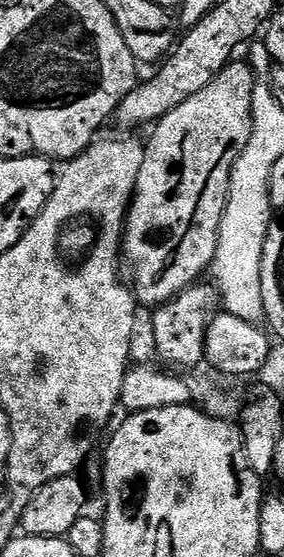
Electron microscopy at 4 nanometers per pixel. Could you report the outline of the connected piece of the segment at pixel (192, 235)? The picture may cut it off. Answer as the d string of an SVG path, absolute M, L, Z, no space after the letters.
M230 62L218 76L212 80L207 86L203 86L203 90L199 90L199 94L187 98L187 102L183 102L183 106L175 106L175 110L171 110L171 114L167 114L161 120L157 121L152 129L153 137L147 140L145 144L145 157L143 158L143 170L139 170L139 178L137 179L137 189L133 192L133 203L129 206L129 215L125 217L125 235L123 237L123 260L127 265L127 272L133 275L131 279L131 287L134 296L137 298L138 305L153 304L152 306L160 306L167 303L168 300L178 296L185 288L190 288L192 284L198 283L202 279L201 276L210 271L215 258L215 250L219 242L219 230L223 222L223 214L225 207L229 201L229 179L233 173L235 162L239 158L239 154L247 146L247 142L251 138L251 130L253 129L253 86L255 77L253 69L248 63L237 64L238 62Z

